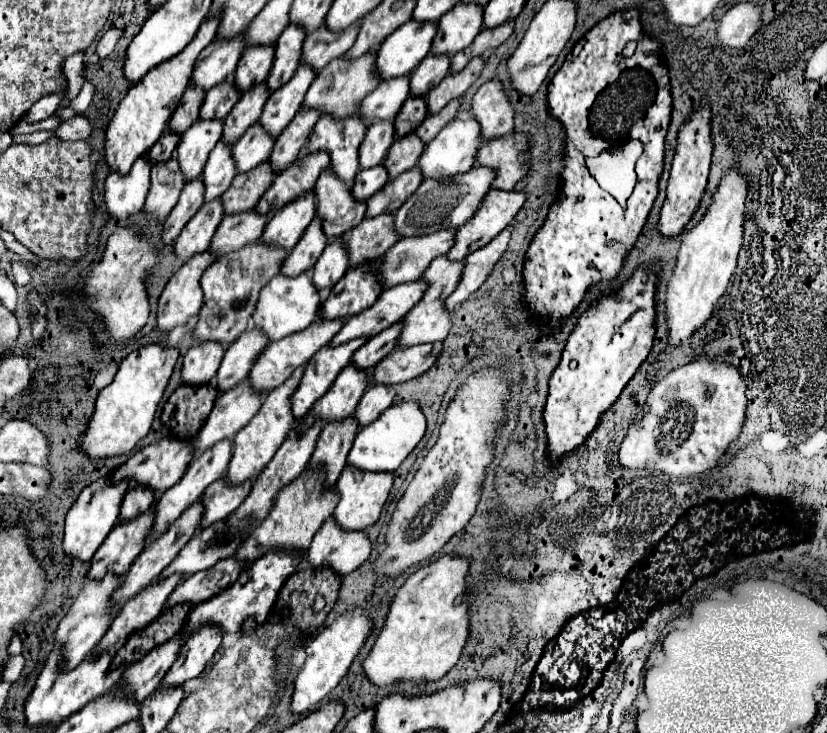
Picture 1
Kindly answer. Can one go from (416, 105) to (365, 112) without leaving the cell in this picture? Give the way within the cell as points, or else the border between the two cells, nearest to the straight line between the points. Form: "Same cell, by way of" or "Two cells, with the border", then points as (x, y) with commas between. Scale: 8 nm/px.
Two cells, with the border (394, 121), (396, 114), (400, 111), (400, 108), (402, 108), (404, 102), (411, 95)

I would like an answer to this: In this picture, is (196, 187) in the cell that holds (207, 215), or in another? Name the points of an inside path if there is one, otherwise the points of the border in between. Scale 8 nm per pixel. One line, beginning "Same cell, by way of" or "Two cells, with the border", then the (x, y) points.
Two cells, with the border (174, 243), (176, 238), (182, 233), (184, 226), (188, 224), (192, 216), (200, 210), (205, 202)

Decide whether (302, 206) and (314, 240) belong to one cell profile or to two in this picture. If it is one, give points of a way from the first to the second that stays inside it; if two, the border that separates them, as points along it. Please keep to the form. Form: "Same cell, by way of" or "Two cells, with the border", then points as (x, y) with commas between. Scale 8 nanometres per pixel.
Two cells, with the border (289, 251), (292, 251), (292, 248), (300, 241), (306, 228), (316, 217)

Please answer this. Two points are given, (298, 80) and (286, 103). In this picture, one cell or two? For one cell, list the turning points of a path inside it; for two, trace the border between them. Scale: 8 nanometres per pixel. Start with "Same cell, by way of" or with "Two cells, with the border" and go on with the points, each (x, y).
Same cell, by way of (287, 91)

